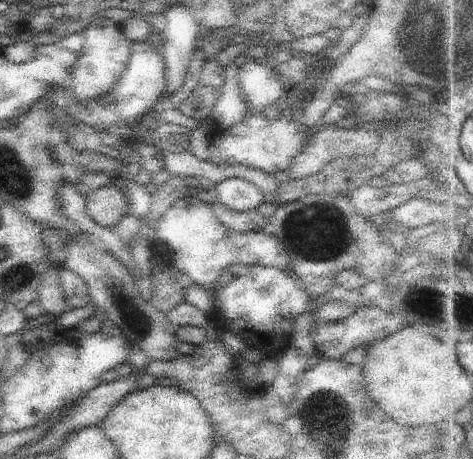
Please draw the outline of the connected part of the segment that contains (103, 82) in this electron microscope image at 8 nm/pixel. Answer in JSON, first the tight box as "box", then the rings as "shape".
{"box":[67,18,132,103],"shape":[[[97,18],[84,28],[85,42],[78,63],[67,84],[75,97],[85,103],[113,90],[128,69],[132,42],[123,34],[122,24],[108,18]]]}

